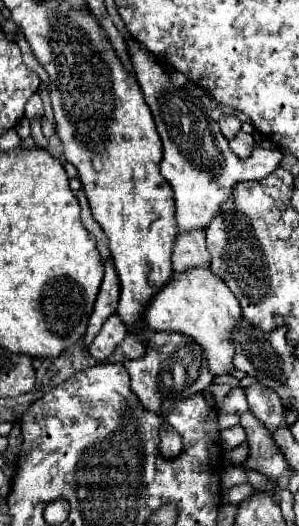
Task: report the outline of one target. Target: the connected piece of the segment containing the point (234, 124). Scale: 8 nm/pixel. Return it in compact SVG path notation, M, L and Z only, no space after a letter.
M223 115L223 117L219 119L219 127L221 127L221 133L225 135L225 139L233 139L235 133L241 129L241 121Z

